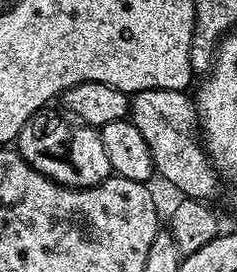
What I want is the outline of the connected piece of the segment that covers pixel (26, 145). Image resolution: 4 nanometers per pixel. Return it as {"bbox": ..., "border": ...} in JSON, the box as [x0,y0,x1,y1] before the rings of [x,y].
{"bbox":[17,108,112,186],"border":[[[55,108],[41,109],[25,120],[17,139],[17,149],[30,166],[37,168],[37,172],[62,186],[99,186],[112,177],[109,156],[105,156],[105,144],[101,144],[98,129],[72,120]]]}

